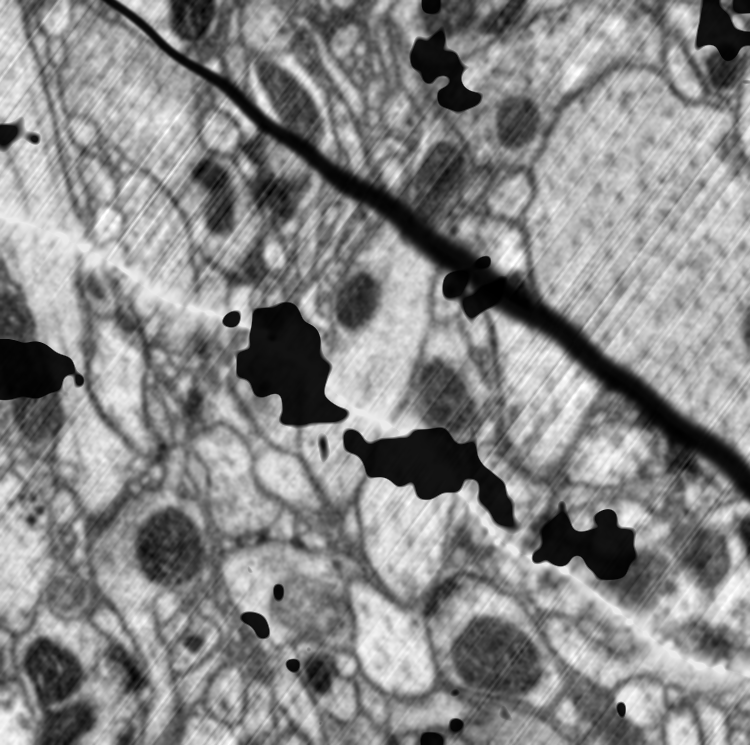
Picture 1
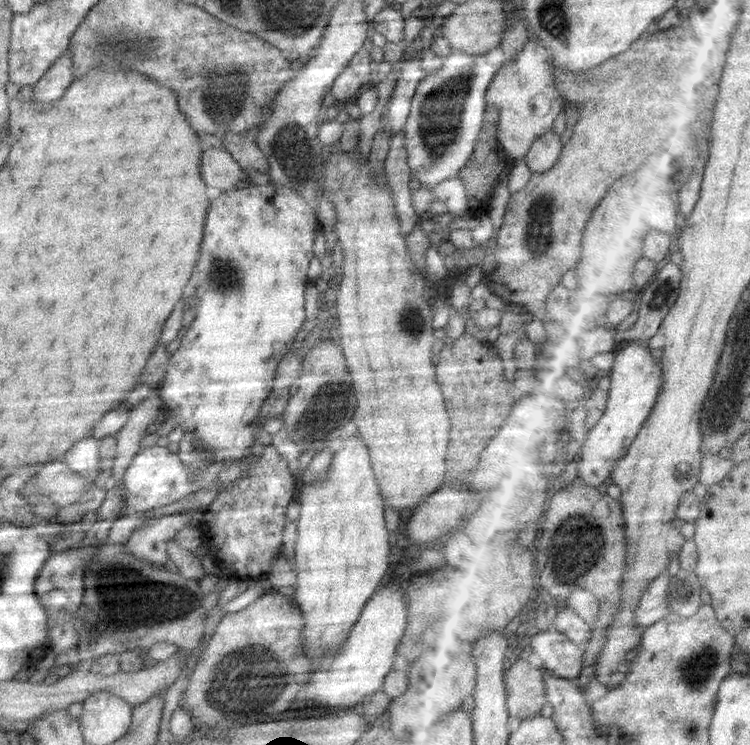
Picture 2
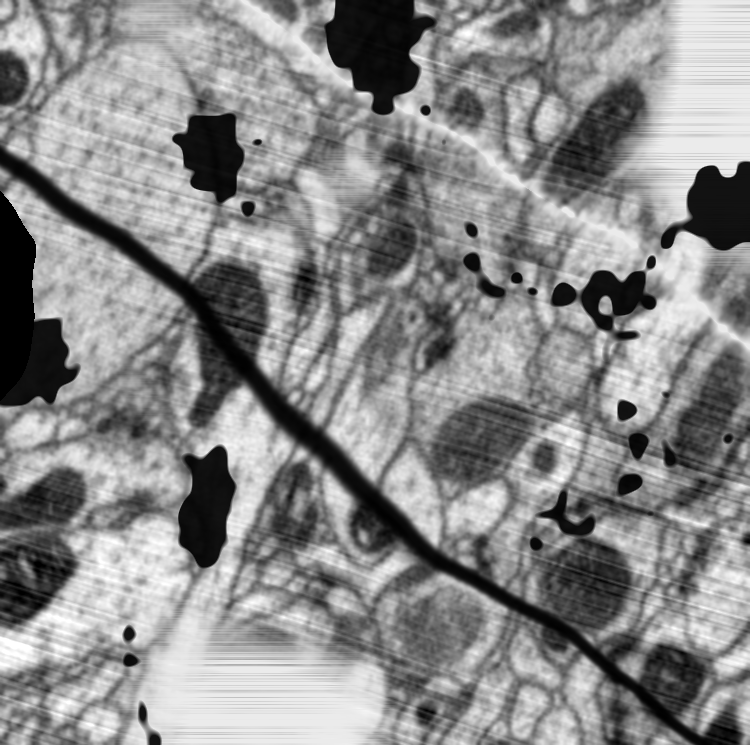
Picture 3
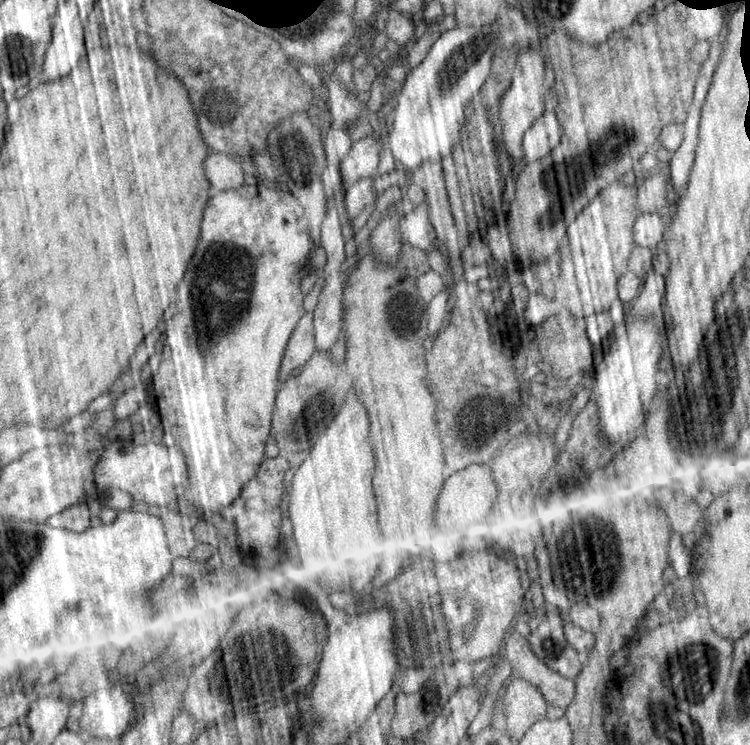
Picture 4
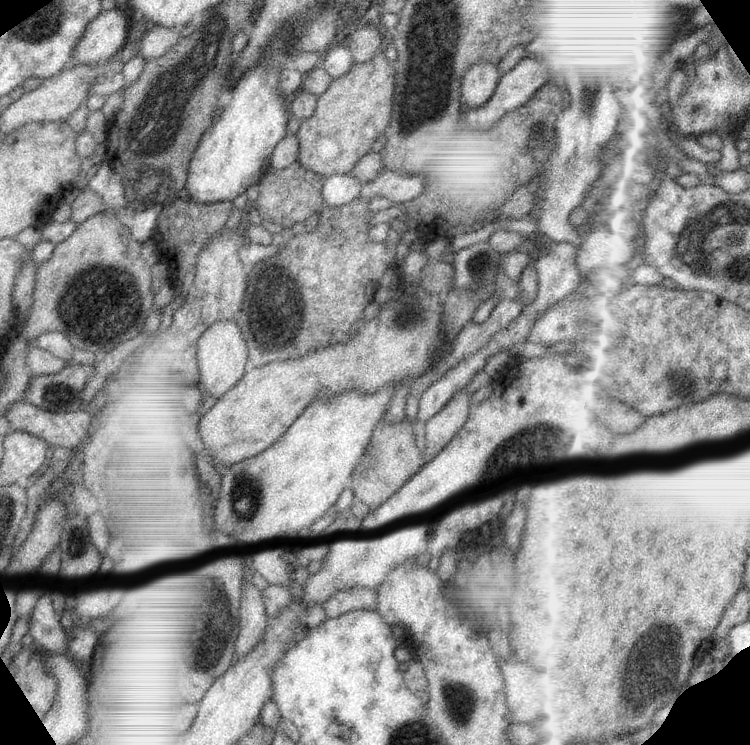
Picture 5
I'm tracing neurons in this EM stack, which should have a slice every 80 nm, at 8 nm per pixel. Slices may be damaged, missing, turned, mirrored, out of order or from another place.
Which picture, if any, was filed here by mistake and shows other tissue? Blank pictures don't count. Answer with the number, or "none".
none

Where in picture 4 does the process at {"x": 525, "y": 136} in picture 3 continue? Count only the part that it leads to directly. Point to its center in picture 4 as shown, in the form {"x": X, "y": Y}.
{"x": 523, "y": 103}

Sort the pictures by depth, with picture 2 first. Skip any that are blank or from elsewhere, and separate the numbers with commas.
2, 1, 4, 5, 3

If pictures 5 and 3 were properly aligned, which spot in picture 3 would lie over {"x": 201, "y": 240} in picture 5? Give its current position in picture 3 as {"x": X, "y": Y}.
{"x": 579, "y": 463}

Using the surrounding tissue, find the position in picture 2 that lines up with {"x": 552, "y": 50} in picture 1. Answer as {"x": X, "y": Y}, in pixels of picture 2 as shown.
{"x": 191, "y": 42}

